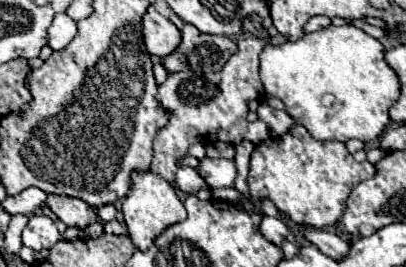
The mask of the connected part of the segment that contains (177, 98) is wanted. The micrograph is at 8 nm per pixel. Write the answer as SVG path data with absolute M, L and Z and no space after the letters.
M248 37L238 41L238 53L232 55L226 67L218 73L196 75L194 71L178 71L170 73L168 79L158 85L158 103L164 111L170 111L170 121L164 129L160 129L154 137L154 157L150 169L162 175L166 181L176 181L176 171L182 167L182 157L188 155L188 149L196 141L226 141L240 143L252 141L254 145L266 141L270 137L268 125L264 121L248 123L248 101L256 95L264 95L264 87L260 81L260 53L266 45L272 43L272 37Z

